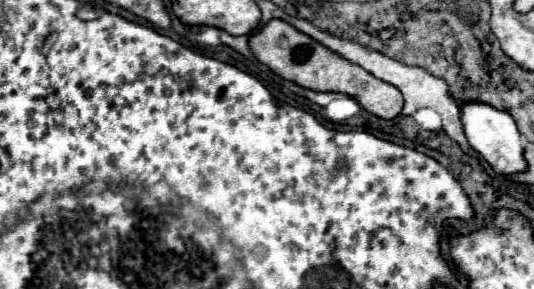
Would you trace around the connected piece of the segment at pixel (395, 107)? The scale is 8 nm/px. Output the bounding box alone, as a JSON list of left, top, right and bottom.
[250,19,404,119]

